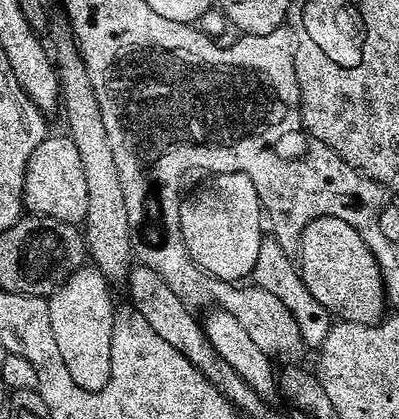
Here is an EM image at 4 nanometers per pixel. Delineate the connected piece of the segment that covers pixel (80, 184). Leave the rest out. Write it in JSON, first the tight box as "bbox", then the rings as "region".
{"bbox":[24,134,86,224],"region":[[[49,134],[38,149],[30,153],[24,178],[24,206],[33,215],[83,224],[86,217],[86,173],[82,170],[82,157],[78,157],[78,149],[67,134]]]}

